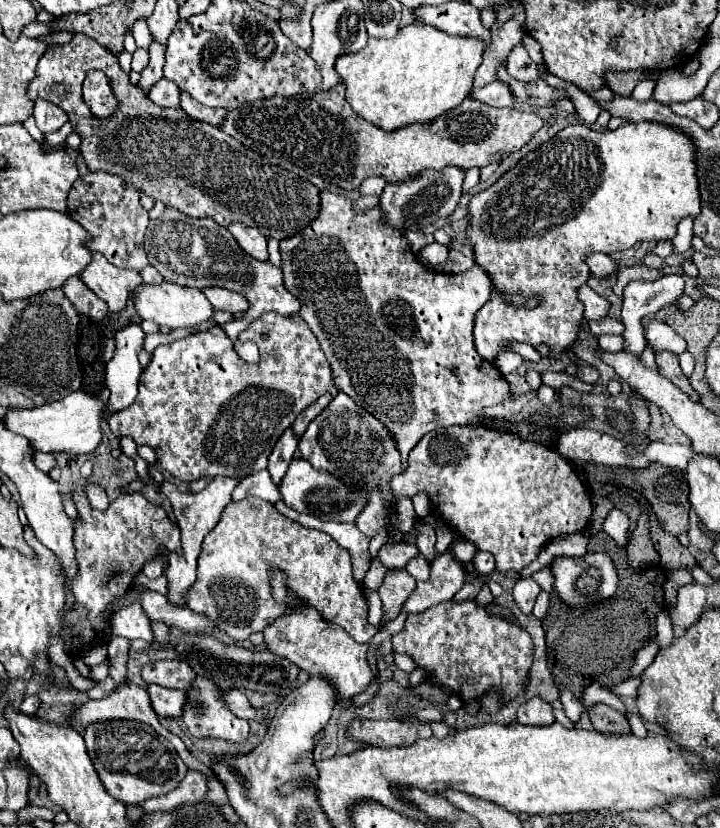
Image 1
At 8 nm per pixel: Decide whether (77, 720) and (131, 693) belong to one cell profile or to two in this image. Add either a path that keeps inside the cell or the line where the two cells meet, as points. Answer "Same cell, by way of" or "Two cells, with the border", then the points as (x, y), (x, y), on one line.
Same cell, by way of (104, 709)

